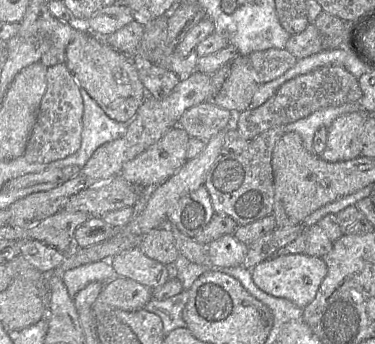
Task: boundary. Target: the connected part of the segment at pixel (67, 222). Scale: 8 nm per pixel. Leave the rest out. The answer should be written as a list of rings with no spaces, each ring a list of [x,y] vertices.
[[[59,211],[25,229],[24,239],[36,240],[61,252],[66,252],[74,245],[73,234],[76,228],[89,218],[88,214],[81,211]]]

